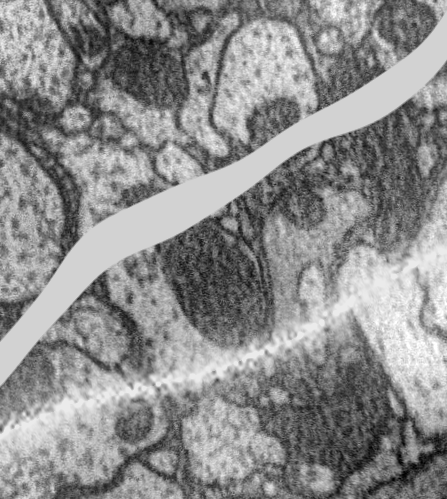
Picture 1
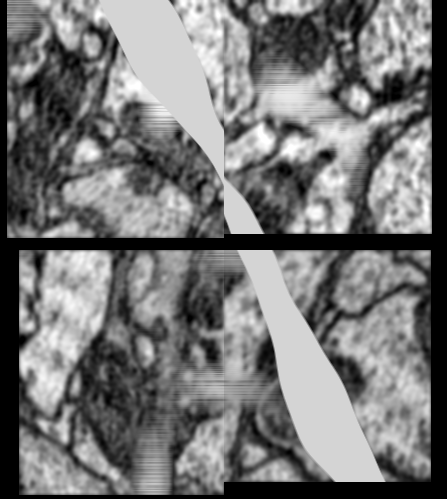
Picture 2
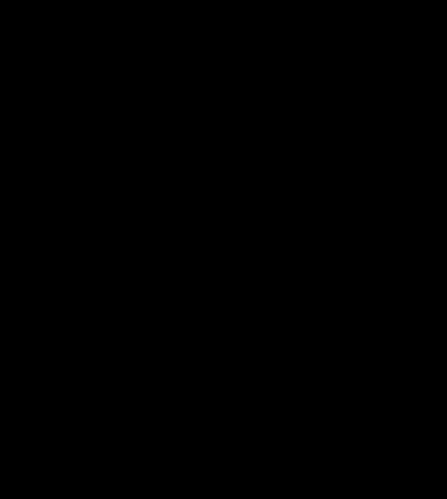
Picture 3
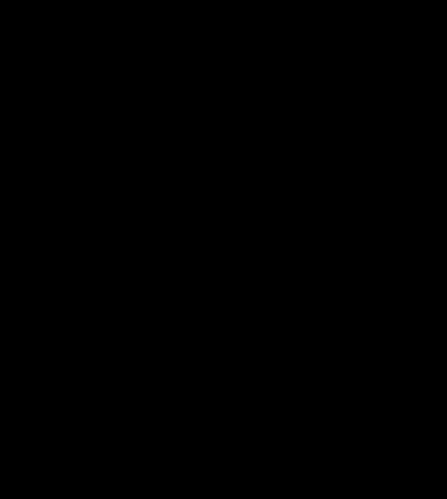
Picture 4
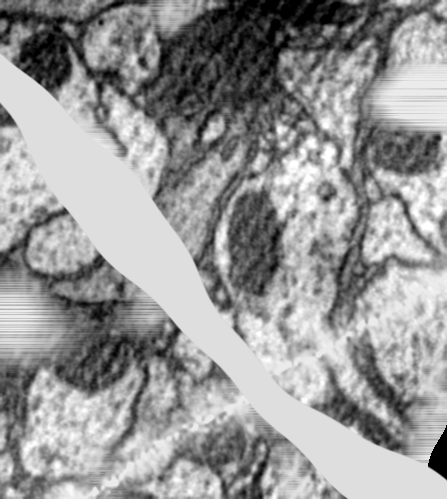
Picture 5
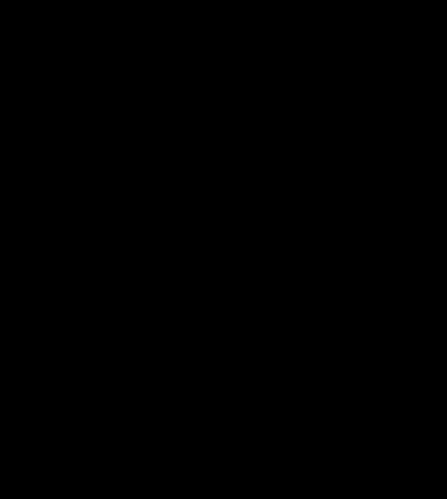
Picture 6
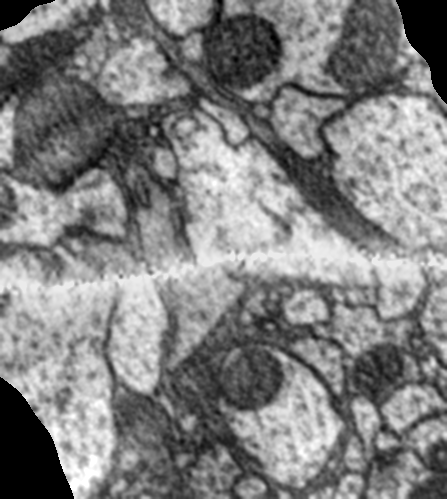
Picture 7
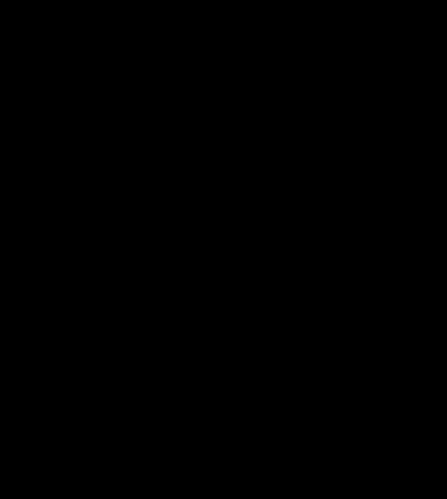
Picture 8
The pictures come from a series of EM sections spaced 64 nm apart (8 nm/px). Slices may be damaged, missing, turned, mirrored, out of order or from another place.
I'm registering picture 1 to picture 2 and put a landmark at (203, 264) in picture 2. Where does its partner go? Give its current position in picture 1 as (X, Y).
(256, 285)

